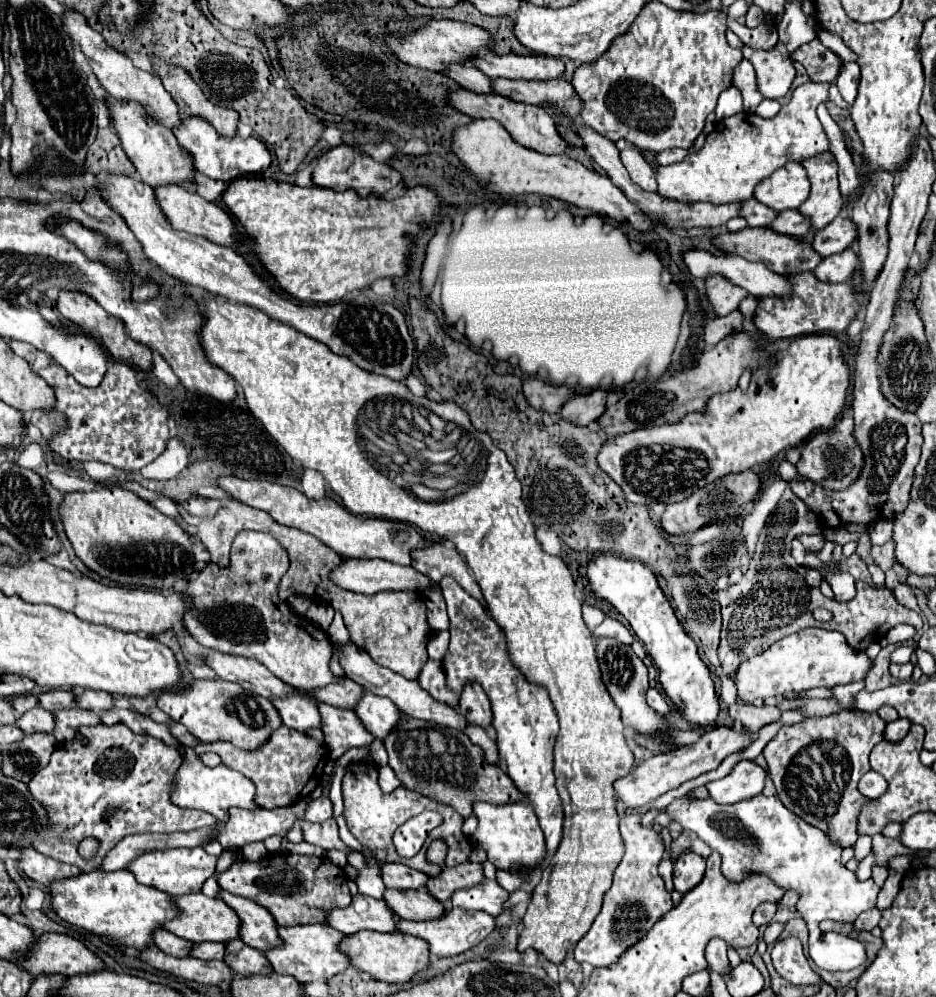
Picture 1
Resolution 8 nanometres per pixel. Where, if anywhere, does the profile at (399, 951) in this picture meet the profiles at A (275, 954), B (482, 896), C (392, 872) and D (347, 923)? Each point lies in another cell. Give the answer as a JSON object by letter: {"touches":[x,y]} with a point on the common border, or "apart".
{"A":{"touches":[344,951]},"B":"apart","C":"apart","D":{"touches":[373,930]}}

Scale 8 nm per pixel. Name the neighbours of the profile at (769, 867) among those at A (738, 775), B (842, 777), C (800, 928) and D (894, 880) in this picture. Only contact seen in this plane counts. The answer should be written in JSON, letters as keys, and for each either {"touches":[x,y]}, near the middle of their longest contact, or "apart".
{"A":{"touches":[733,802]},"B":{"touches":[809,822]},"C":{"touches":[804,921]},"D":{"touches":[877,896]}}

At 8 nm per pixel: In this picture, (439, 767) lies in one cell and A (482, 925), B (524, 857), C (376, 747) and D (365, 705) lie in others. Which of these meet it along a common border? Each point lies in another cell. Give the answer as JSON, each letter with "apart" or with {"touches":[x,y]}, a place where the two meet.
{"A":"apart","B":{"touches":[491,804]},"C":{"touches":[386,751]},"D":{"touches":[394,729]}}

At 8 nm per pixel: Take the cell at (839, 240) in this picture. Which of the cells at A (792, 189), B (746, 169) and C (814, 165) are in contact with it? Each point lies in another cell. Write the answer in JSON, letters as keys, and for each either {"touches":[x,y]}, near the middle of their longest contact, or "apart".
{"A":"apart","B":"apart","C":{"touches":[827,224]}}

